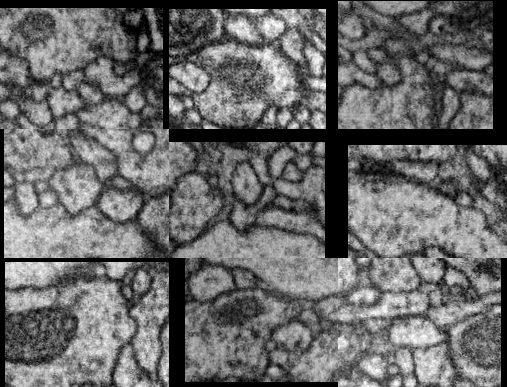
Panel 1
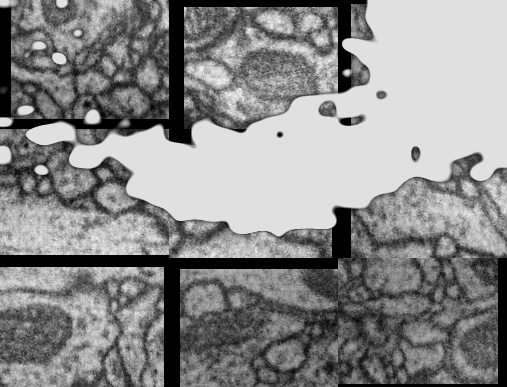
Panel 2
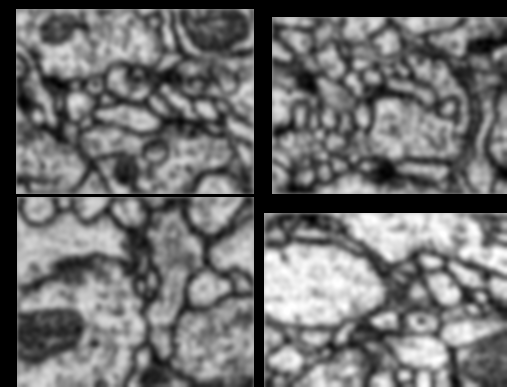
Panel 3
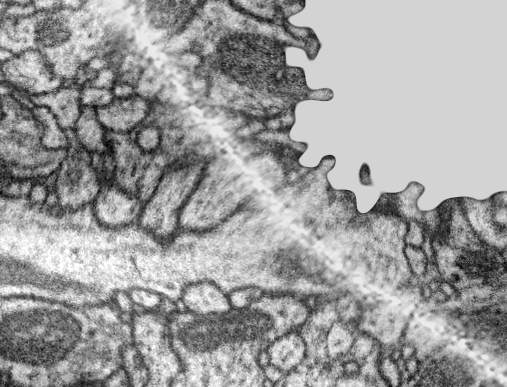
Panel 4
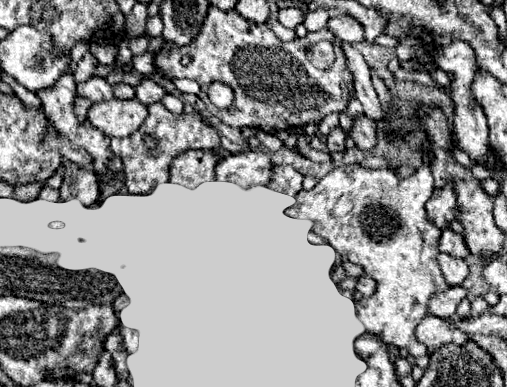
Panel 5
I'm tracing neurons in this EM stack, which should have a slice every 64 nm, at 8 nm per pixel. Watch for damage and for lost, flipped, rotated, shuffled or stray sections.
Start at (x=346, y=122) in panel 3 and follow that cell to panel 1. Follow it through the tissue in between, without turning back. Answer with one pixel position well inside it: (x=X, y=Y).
(x=319, y=122)

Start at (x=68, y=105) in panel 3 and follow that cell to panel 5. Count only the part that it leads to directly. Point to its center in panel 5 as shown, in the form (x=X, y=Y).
(x=99, y=89)

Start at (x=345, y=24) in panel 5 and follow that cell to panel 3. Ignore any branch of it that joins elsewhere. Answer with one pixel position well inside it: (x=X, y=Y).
(x=389, y=42)

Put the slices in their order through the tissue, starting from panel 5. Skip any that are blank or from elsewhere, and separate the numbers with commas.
5, 4, 2, 1, 3

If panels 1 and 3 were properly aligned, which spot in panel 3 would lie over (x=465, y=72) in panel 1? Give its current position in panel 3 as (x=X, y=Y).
(x=498, y=89)

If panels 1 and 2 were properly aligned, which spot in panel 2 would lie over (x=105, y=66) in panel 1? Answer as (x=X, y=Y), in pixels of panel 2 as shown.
(x=120, y=48)

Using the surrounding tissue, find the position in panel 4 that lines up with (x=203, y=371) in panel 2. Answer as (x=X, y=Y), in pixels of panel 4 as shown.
(x=220, y=367)

